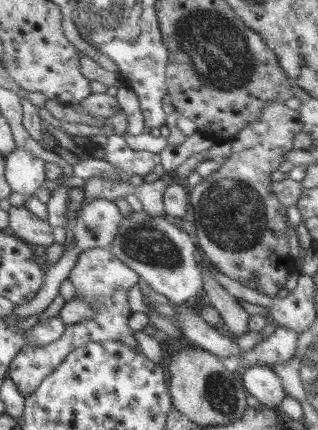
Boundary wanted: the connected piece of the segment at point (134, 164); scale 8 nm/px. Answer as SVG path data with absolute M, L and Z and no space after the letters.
M110 134L107 139L106 146L103 147L104 160L121 169L126 175L146 176L160 164L161 158L158 154L150 151L134 151L121 136Z

